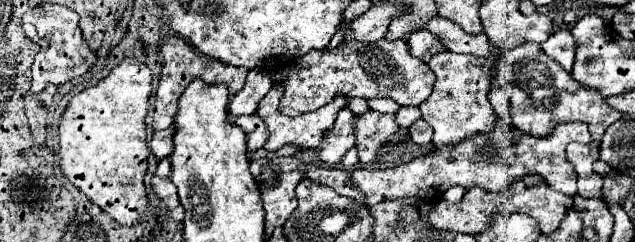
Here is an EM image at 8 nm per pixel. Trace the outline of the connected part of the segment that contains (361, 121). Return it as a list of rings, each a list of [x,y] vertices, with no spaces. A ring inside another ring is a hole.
[[[367,110],[363,114],[355,114],[355,138],[357,138],[357,152],[359,160],[363,164],[371,164],[377,158],[377,152],[381,144],[391,140],[395,136],[395,142],[401,142],[407,138],[407,130],[399,128],[395,124],[393,114],[381,114],[375,110]]]

